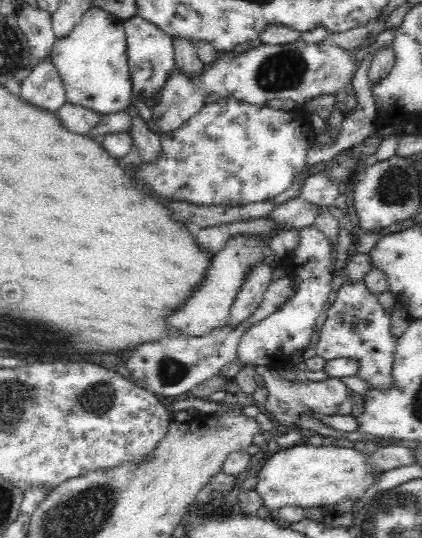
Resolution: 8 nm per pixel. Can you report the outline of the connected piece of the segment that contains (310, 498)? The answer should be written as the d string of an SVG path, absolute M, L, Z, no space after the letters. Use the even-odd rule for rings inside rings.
M305 442L276 452L258 474L256 491L264 506L277 511L283 506L301 508L334 507L343 501L366 499L371 485L383 474L368 465L368 455L355 448L341 446L315 447Z

